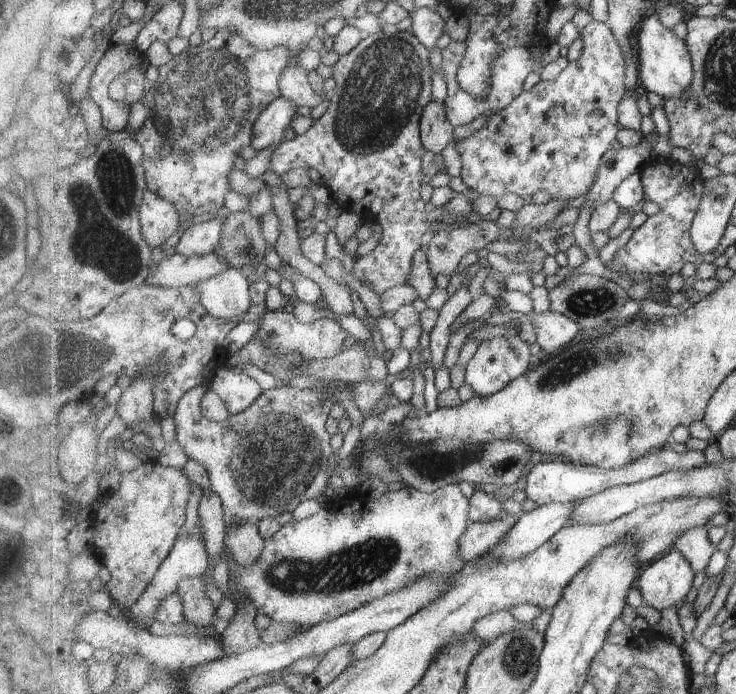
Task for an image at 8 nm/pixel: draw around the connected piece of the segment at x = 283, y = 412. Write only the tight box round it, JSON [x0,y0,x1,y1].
[173,384,335,528]

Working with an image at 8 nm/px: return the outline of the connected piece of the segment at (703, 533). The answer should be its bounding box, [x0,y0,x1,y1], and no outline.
[674,527,716,572]

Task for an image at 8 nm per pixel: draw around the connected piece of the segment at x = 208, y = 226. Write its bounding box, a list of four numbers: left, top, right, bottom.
[174,209,227,258]

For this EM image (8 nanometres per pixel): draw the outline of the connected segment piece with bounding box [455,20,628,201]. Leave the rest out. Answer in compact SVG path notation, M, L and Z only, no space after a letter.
M592 20L585 28L580 30L580 34L584 42L583 54L576 61L570 61L558 74L557 78L550 81L539 81L528 91L523 91L507 108L491 115L485 127L480 128L471 136L466 139L461 139L455 144L455 149L460 154L462 160L460 176L467 188L476 190L481 195L487 195L488 197L517 194L521 198L533 196L533 194L537 194L539 190L546 190L552 199L563 199L564 201L573 200L574 198L579 198L579 196L586 196L591 190L591 187L598 179L602 158L612 149L611 146L613 146L615 139L617 140L621 130L618 112L619 104L628 92L628 85L626 84L627 63L624 49L615 34L613 34L612 28L608 23Z

